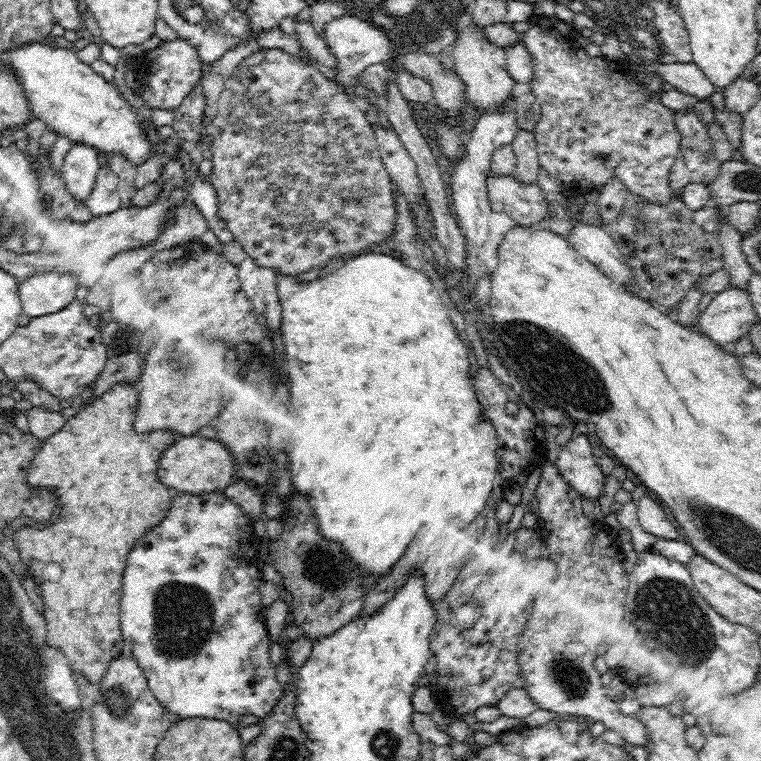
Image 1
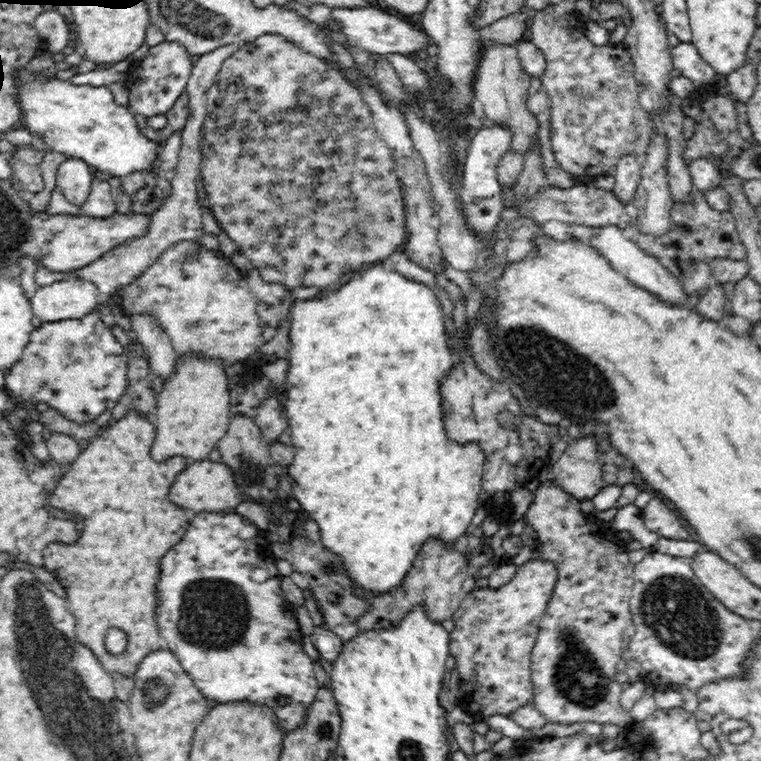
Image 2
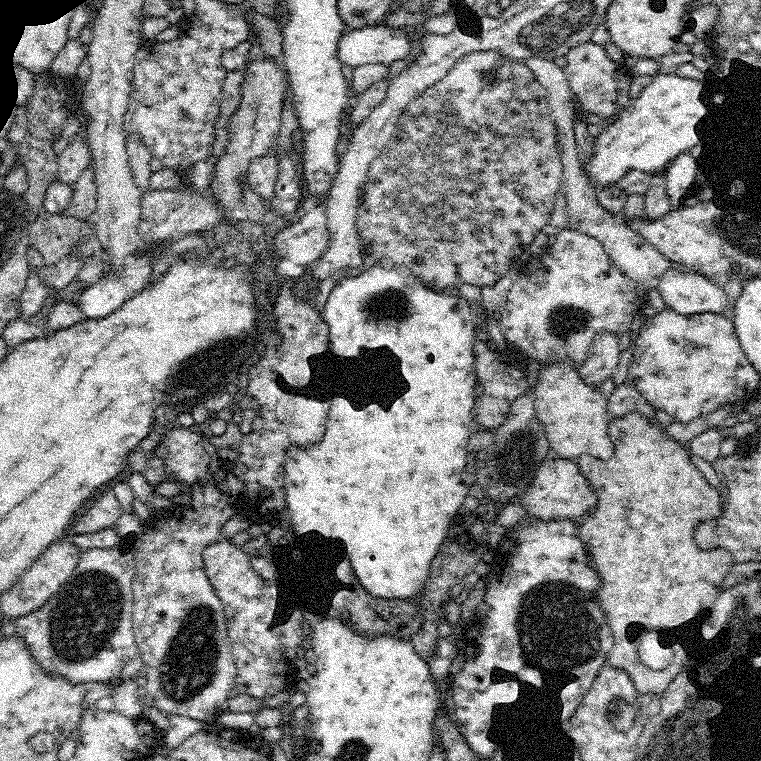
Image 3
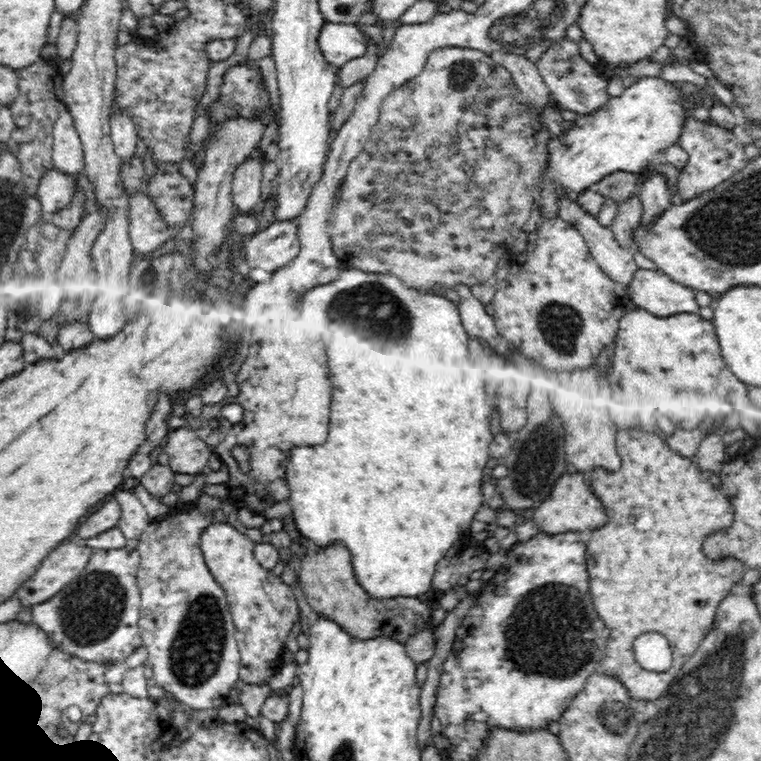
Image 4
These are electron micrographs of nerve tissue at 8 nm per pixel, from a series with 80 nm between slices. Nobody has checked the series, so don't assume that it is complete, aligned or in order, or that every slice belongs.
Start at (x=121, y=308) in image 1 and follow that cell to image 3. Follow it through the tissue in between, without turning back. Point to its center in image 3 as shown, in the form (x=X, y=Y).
(x=603, y=359)

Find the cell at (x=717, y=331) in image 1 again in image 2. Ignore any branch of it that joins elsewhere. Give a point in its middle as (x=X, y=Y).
(x=747, y=301)

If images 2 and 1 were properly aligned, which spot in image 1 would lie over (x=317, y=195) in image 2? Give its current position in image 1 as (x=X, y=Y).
(x=313, y=195)

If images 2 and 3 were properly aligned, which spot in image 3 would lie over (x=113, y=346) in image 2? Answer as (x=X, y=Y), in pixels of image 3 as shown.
(x=651, y=338)

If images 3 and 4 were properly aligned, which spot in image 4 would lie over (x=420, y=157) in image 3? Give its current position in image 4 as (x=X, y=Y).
(x=400, y=152)

